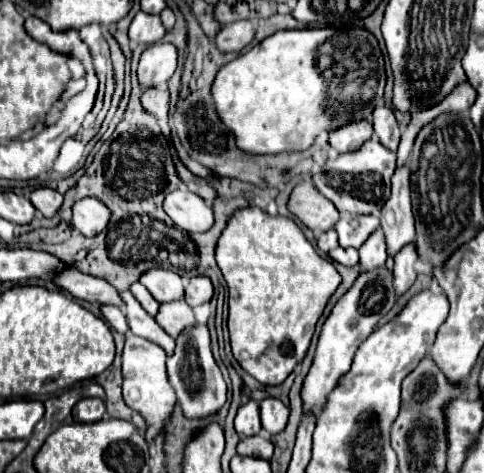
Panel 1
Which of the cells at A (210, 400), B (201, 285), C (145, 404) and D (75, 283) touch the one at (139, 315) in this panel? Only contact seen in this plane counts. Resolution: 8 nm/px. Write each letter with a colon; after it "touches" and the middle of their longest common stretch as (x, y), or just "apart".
A: touches (173, 349)
B: apart
C: touches (149, 340)
D: touches (121, 298)

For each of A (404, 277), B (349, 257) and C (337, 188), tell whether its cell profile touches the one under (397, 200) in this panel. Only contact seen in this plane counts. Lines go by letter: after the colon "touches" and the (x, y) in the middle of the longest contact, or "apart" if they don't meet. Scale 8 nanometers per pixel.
A: touches (403, 247)
B: apart
C: touches (389, 189)

